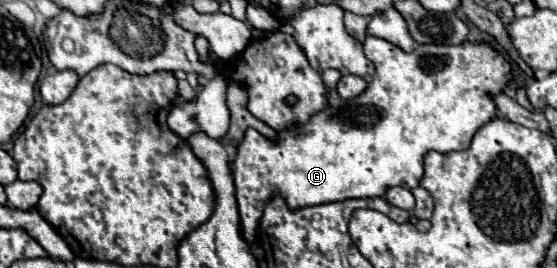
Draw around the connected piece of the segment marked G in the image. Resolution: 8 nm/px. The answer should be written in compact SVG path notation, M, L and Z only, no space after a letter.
M369 35L363 43L363 51L375 65L375 75L363 95L345 101L341 109L327 107L321 113L315 113L305 125L281 131L281 139L277 139L277 143L267 141L255 129L245 131L239 145L239 155L235 157L233 179L235 197L239 187L237 199L243 237L249 243L255 241L259 219L271 191L285 197L291 209L301 209L345 199L383 197L385 191L395 185L407 189L419 187L423 179L425 153L465 151L471 143L471 135L475 135L479 127L493 121L497 115L495 101L489 93L499 95L513 81L511 63L497 49L493 49L491 43L465 41L465 45L417 45L413 53L405 53L389 41Z

